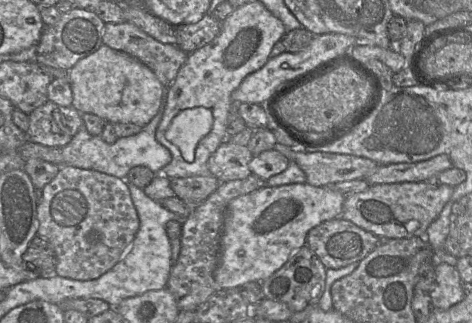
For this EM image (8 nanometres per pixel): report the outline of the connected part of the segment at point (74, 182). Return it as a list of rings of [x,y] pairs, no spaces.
[[[68,165],[61,166],[55,178],[42,188],[37,218],[37,235],[49,242],[56,253],[56,274],[81,281],[97,279],[114,267],[134,240],[140,227],[140,220],[126,180]]]

